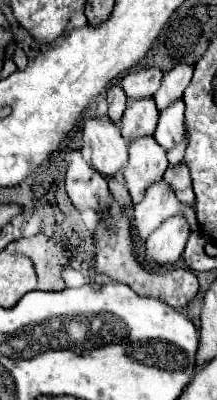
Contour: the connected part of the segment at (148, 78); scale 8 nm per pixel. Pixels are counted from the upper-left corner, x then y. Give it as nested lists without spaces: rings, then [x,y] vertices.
[[[137,68],[121,78],[121,88],[127,100],[141,100],[151,98],[161,84],[163,72],[157,68]]]

